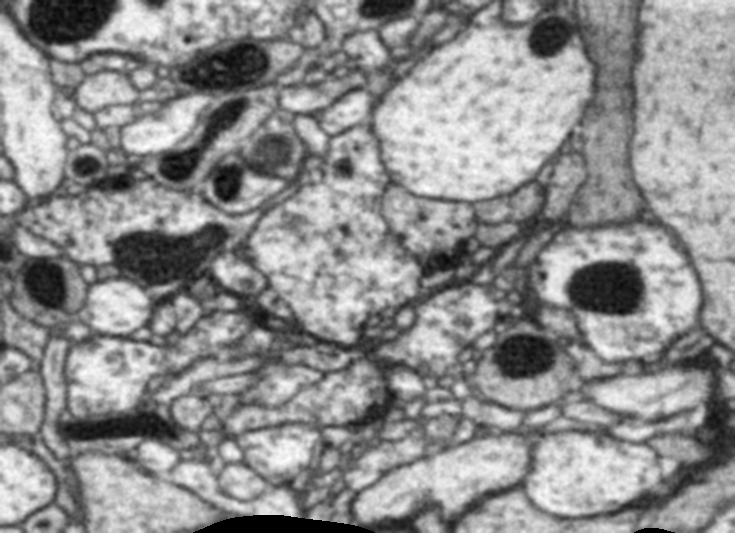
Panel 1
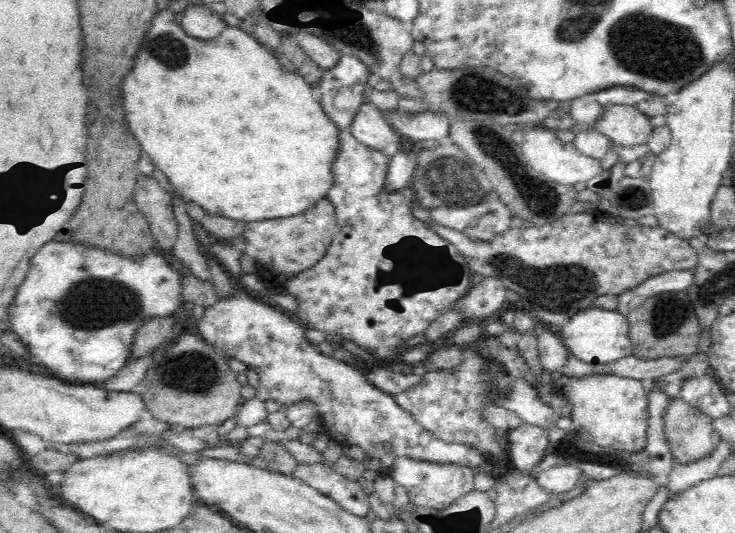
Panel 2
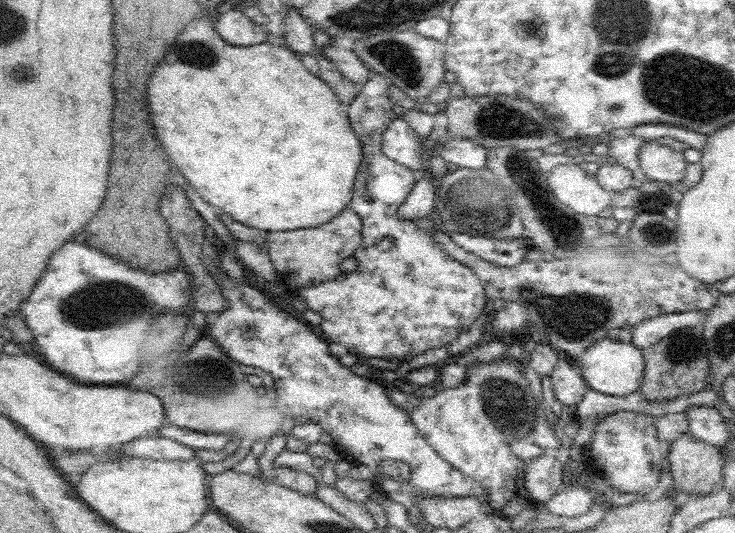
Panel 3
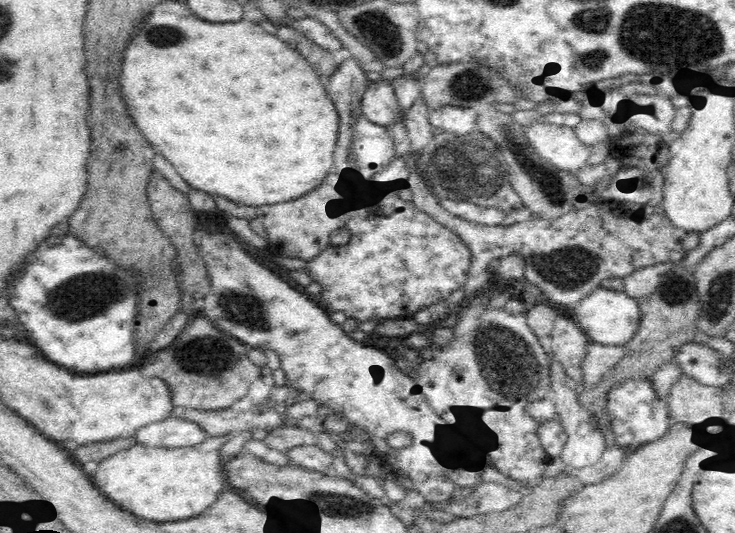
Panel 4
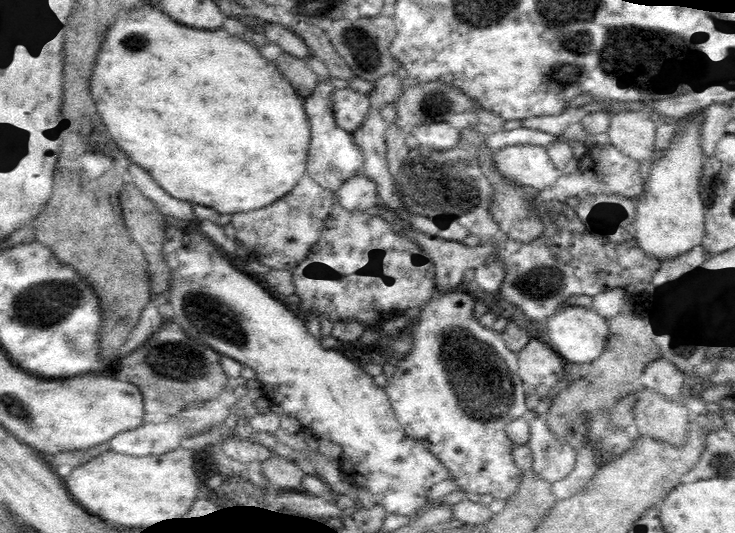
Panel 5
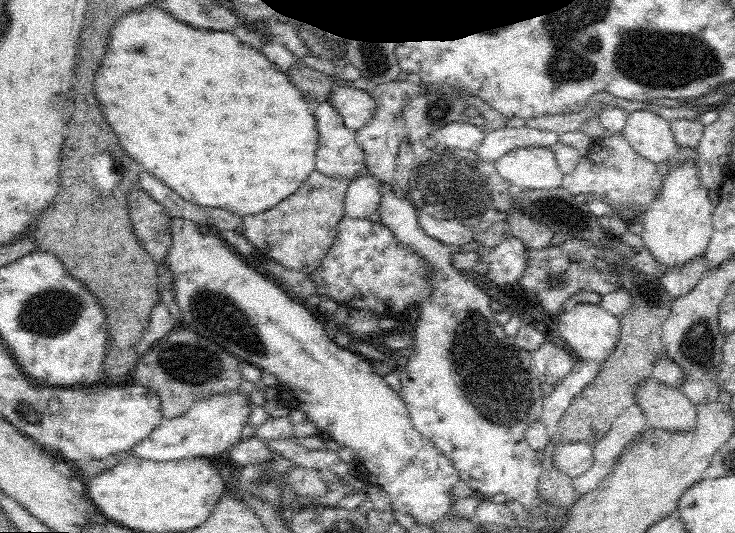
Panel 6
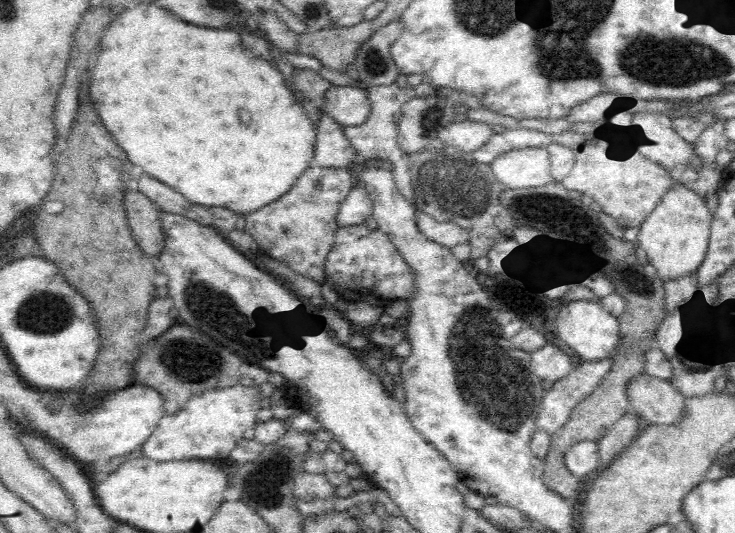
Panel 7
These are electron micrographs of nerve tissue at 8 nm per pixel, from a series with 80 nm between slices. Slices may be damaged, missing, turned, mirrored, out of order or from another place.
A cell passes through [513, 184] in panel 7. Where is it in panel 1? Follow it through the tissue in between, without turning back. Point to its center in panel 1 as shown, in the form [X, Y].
[153, 133]

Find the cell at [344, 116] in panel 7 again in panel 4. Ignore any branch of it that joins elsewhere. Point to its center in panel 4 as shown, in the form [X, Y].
[379, 103]

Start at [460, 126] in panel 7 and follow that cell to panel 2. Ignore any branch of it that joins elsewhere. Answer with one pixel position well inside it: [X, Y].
[425, 126]

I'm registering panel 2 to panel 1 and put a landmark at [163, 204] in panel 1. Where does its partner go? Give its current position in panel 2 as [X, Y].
[555, 233]

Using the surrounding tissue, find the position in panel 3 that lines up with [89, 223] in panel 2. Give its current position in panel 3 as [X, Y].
[114, 225]

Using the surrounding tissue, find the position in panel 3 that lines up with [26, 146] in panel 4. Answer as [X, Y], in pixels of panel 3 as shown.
[42, 152]

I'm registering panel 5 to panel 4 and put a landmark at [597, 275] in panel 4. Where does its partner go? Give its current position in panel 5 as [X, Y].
[569, 293]

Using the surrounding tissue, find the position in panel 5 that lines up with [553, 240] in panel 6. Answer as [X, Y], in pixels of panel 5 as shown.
[541, 241]

